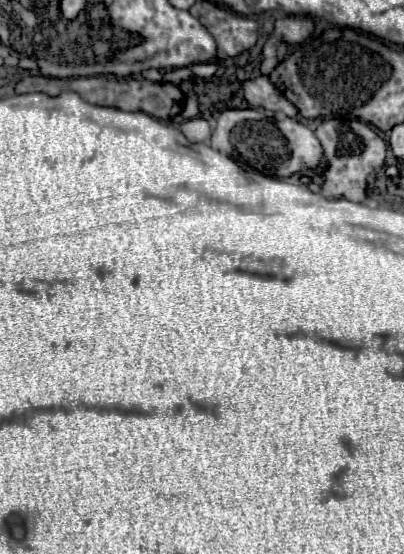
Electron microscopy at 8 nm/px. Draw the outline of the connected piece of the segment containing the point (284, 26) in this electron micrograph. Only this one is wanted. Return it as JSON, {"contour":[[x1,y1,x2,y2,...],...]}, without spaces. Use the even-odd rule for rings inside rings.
{"contour":[[286,16,286,18,280,18,274,22,272,38,276,42,298,44,298,42,304,42,312,32,314,32,314,24,308,18]]}

